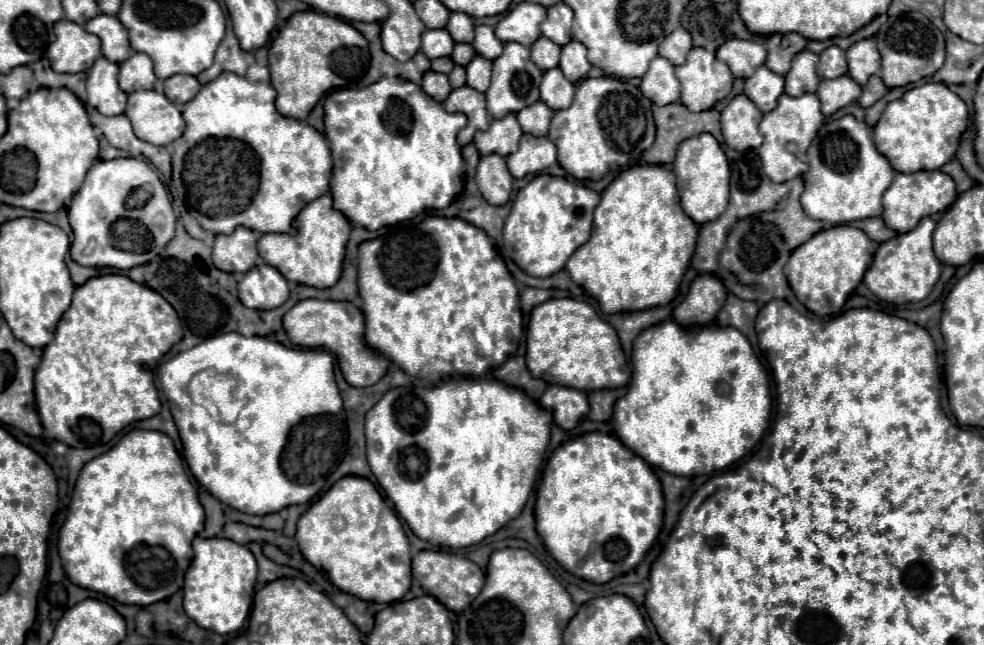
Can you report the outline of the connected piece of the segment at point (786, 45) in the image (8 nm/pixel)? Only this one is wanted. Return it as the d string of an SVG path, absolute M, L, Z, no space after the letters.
M773 34L767 38L765 48L767 48L767 60L765 66L775 72L785 76L791 68L791 60L797 52L805 50L807 40L801 34Z

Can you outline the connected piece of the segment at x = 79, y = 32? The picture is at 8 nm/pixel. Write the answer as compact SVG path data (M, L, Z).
M59 20L55 34L57 40L47 50L55 72L87 72L97 56L101 56L101 40L71 20Z

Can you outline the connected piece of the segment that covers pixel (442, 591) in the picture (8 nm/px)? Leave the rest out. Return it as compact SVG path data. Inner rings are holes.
M421 550L419 554L413 556L413 578L421 584L421 588L435 596L447 610L451 612L465 612L469 604L477 598L477 594L483 588L485 574L483 570L461 556L455 556L451 552L441 552L441 550Z

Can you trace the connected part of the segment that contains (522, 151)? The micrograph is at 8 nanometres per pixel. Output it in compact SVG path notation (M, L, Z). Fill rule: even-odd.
M529 134L521 136L519 150L515 154L509 154L507 158L509 172L513 178L523 178L527 174L537 174L545 168L549 168L557 160L555 144L549 138L535 138Z

